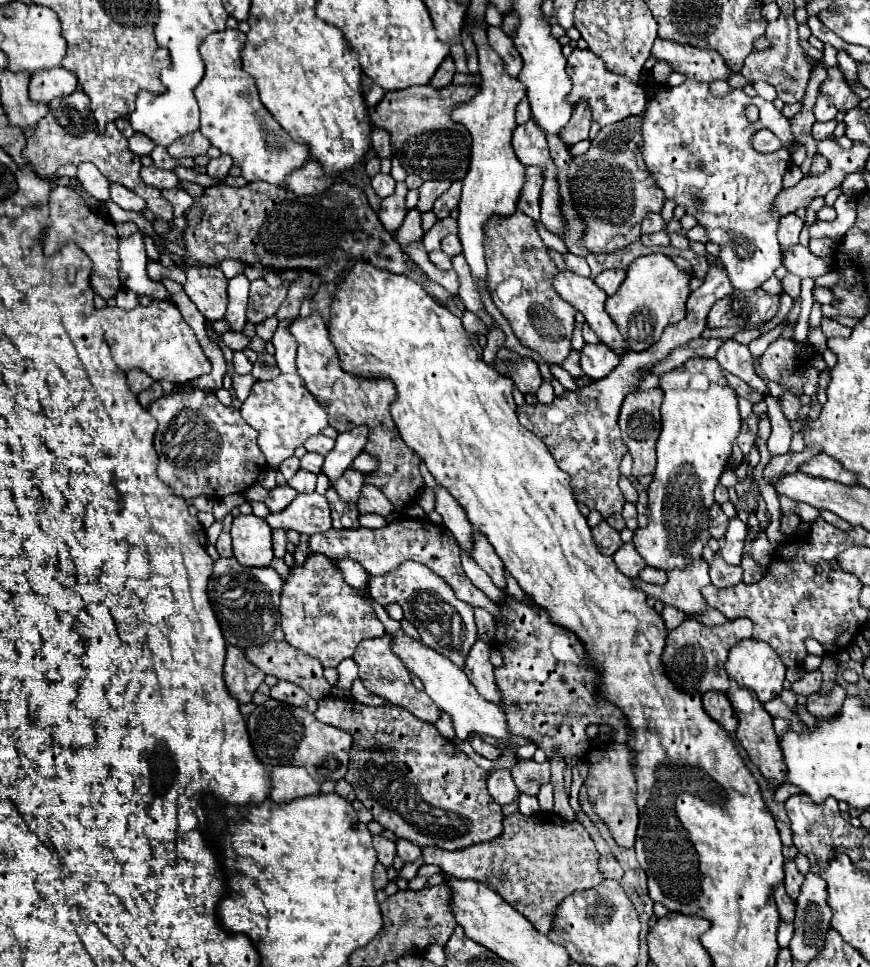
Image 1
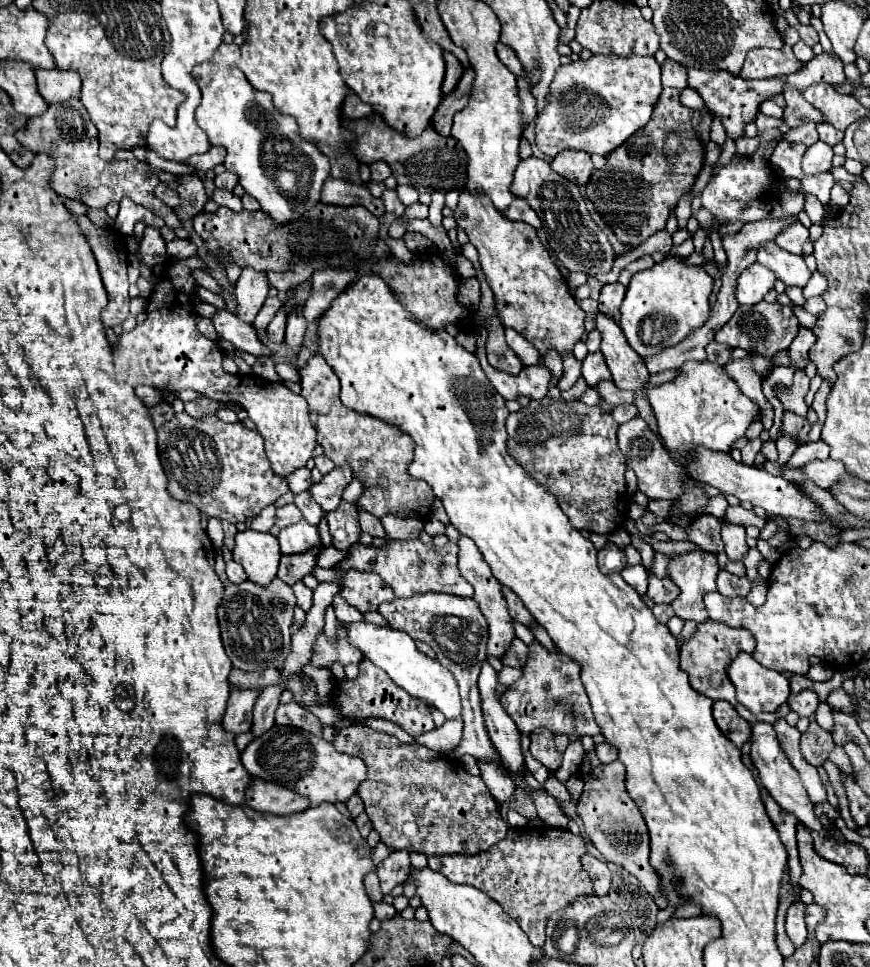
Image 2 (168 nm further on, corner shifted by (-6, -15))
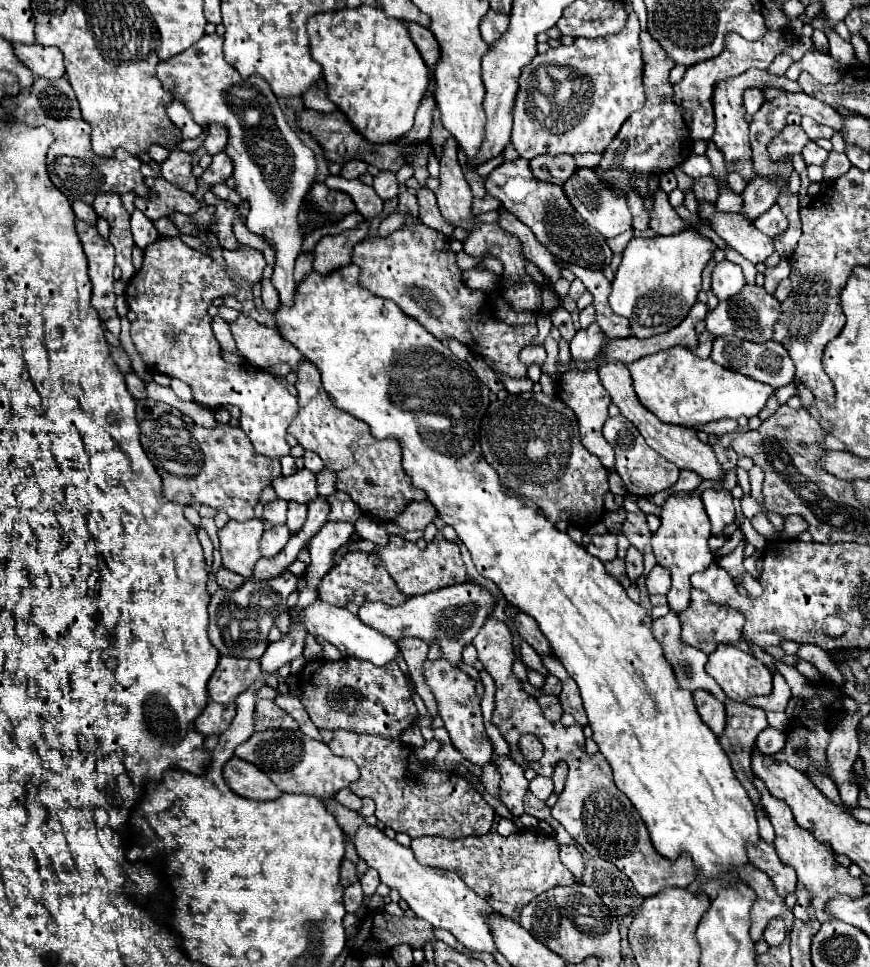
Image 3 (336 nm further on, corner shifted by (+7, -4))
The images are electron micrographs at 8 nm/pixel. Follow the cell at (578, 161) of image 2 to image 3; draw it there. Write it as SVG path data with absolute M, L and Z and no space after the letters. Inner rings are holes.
M571 154L537 156L531 160L531 168L533 168L533 174L537 176L537 180L545 180L545 182L553 182L553 184L565 184L565 180L569 180L573 176L573 172L577 170Z

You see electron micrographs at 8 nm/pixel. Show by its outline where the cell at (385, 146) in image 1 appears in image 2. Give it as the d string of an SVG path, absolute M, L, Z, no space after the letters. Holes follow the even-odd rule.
M376 161L376 163L372 163L370 165L370 181L384 181L384 179L388 179L392 175L392 171L390 171L390 167L386 165L386 163L382 163L382 161Z

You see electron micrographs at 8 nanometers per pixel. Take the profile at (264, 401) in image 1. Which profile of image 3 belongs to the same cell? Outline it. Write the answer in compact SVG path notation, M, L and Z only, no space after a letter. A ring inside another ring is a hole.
M161 236L157 242L145 248L141 270L127 283L125 299L129 310L135 314L135 320L131 322L131 338L147 370L167 374L171 378L183 380L185 384L191 384L193 400L207 408L217 410L227 404L237 406L241 410L241 428L245 428L247 436L253 442L253 448L267 458L281 458L291 450L291 446L287 444L287 428L297 414L297 396L293 396L281 382L277 382L257 366L251 366L247 362L241 366L225 362L221 358L219 342L215 340L211 330L211 316L207 314L207 308L217 296L235 296L235 292L235 282L207 254L189 248L179 240L179 236Z

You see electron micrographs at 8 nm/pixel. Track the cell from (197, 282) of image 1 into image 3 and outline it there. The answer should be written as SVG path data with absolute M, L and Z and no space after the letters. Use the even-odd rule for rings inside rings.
M239 314L239 318L229 326L241 356L245 356L247 362L257 368L287 362L293 370L297 370L299 362L303 360L301 352L289 344L289 340L285 340L277 330L257 324L253 318Z

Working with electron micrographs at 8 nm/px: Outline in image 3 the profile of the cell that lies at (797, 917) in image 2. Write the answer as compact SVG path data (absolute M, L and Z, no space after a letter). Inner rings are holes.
M773 918L767 928L765 928L765 934L763 934L763 940L767 940L769 946L779 946L787 936L787 928L785 928L785 922L781 918Z

